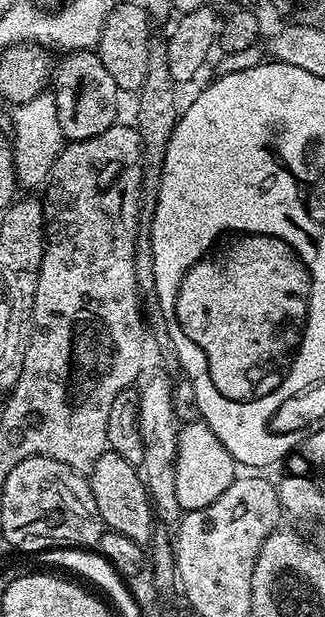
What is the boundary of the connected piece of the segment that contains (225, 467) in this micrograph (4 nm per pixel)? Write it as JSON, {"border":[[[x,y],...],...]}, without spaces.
{"border":[[[198,419],[186,422],[180,428],[179,446],[177,447],[177,503],[180,510],[186,511],[209,507],[209,503],[213,503],[213,499],[217,499],[220,495],[225,495],[228,487],[235,482],[237,476],[235,468],[237,468],[237,462],[234,456],[204,421]]]}

